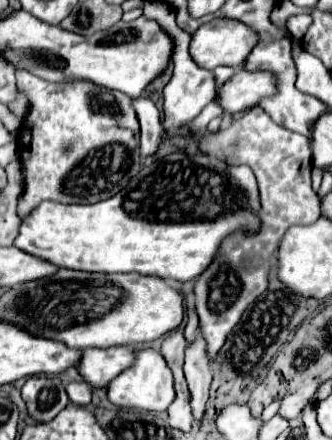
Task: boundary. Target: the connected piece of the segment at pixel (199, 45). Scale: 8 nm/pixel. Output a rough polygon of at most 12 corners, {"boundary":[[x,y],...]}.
{"boundary":[[237,19],[201,25],[189,53],[203,69],[239,67],[259,33]]}

